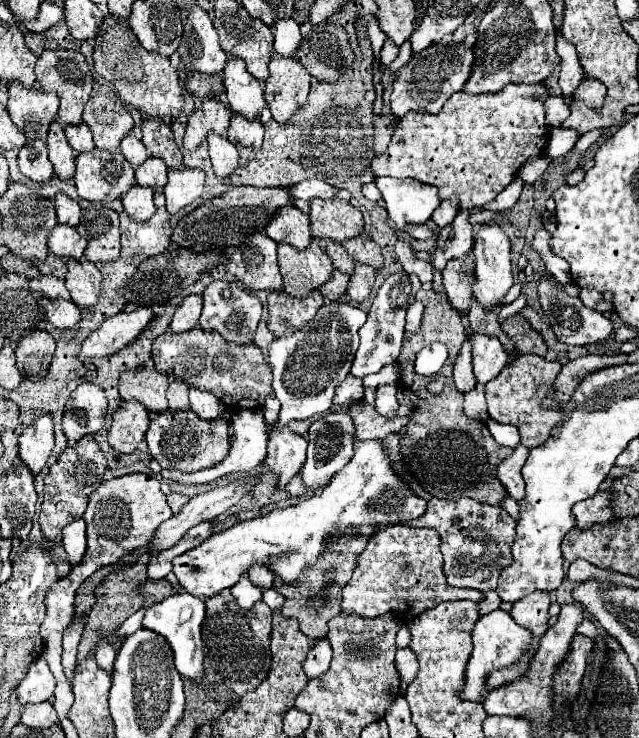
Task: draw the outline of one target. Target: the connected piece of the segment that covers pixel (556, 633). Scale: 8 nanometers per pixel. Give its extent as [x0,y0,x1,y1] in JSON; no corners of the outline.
[483,604,583,716]

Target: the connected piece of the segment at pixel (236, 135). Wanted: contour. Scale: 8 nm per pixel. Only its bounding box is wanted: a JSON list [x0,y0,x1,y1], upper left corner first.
[227,114,263,148]

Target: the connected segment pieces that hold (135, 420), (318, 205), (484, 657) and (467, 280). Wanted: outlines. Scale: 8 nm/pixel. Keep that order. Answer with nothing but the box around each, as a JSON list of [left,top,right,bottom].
[[107,400,151,454],[309,200,363,242],[459,610,531,702],[443,252,473,310]]

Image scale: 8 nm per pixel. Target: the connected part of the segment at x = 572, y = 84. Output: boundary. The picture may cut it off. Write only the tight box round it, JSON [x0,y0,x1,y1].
[557,14,583,96]

